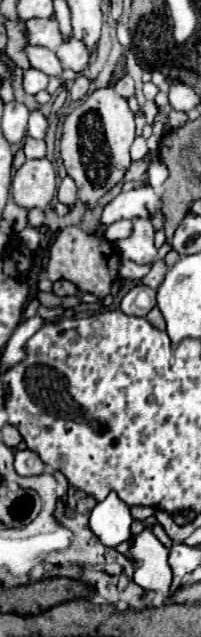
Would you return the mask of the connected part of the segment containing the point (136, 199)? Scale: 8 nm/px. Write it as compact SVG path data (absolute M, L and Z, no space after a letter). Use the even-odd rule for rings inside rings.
M141 186L139 190L131 190L131 192L121 192L117 198L113 198L101 212L101 226L111 226L113 222L121 220L121 218L135 218L135 216L143 216L147 218L149 212L153 214L153 224L155 230L163 228L163 212L161 212L161 198L159 194L149 186Z

